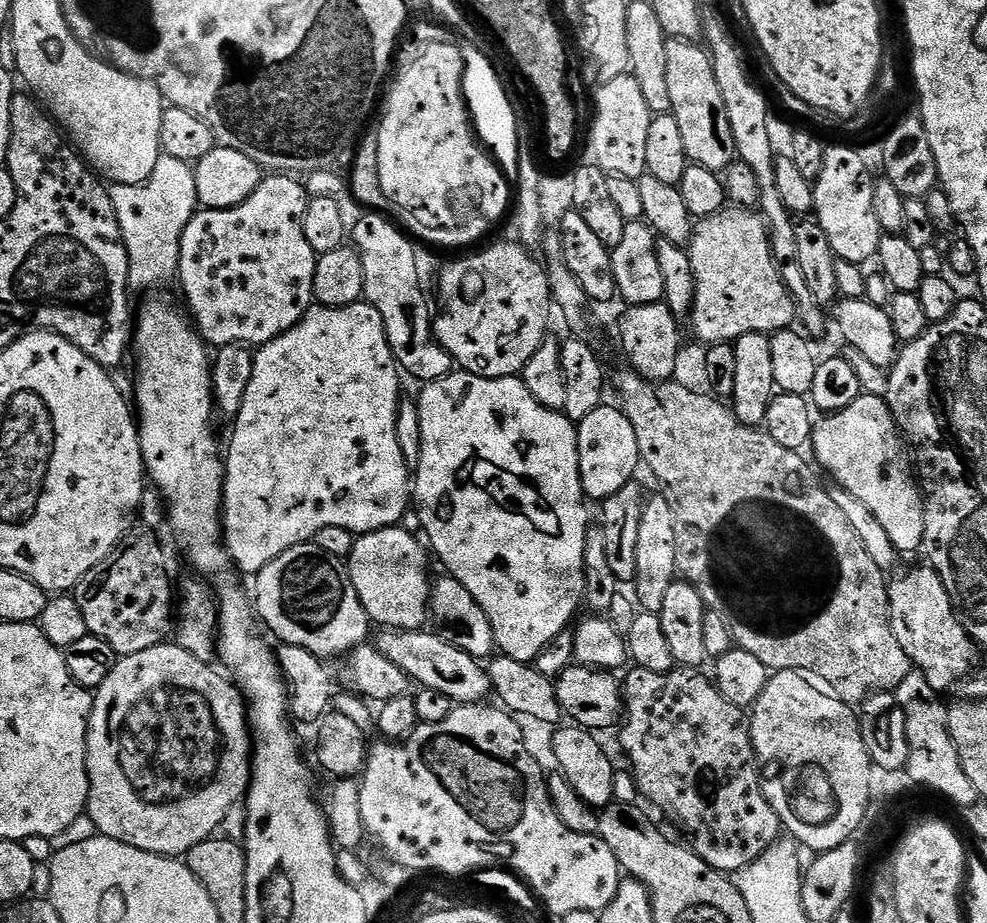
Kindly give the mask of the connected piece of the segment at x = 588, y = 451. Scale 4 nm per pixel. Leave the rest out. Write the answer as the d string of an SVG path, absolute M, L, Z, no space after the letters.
M602 406L594 410L594 414L586 414L578 422L576 437L578 438L578 458L580 459L580 481L584 487L584 495L589 501L603 502L610 499L622 486L633 483L636 467L641 467L640 451L638 450L638 437L634 435L634 426L630 426L630 418L619 407Z

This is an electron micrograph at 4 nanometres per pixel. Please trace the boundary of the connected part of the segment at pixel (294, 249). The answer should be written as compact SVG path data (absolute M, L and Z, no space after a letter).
M265 175L261 179L260 185L256 187L254 194L250 194L250 198L246 198L246 202L242 202L233 208L204 208L197 211L196 215L190 218L190 222L182 234L178 285L180 284L181 290L184 291L185 302L183 301L183 303L186 305L191 319L196 325L196 331L200 333L200 337L204 340L205 344L211 346L213 349L225 348L231 344L243 344L245 346L268 344L284 332L290 331L314 304L312 291L314 290L314 270L316 269L318 253L312 249L310 242L306 242L306 230L302 230L302 218L306 218L306 206L310 199L308 189L301 181L300 184L296 181L299 179L293 178L291 175L268 175Z

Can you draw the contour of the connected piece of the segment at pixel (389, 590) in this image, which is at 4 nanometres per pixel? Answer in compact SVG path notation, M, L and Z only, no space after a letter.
M404 526L379 528L377 532L356 536L346 565L350 582L353 583L373 625L381 624L381 629L401 632L415 632L425 627L430 591L429 553L425 545L421 544L404 529Z

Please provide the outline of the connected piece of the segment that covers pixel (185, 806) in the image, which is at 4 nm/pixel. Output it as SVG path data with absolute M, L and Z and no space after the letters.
M165 642L154 646L150 650L142 650L142 654L130 654L123 658L117 659L116 665L110 670L110 674L106 678L106 682L102 682L102 686L95 689L94 699L92 702L92 717L88 719L88 781L90 782L90 790L88 791L88 807L86 814L94 822L97 833L111 840L122 842L126 846L134 846L138 850L146 850L150 854L158 854L159 856L170 856L173 858L183 857L194 846L198 846L198 842L213 839L217 835L218 829L221 827L226 812L230 806L241 803L248 795L248 784L252 780L252 765L250 761L250 752L247 747L240 748L240 735L246 732L246 708L242 703L241 693L233 684L231 679L226 678L223 671L215 672L215 667L206 661L199 661L194 655L187 653L186 650L180 649L175 642Z

